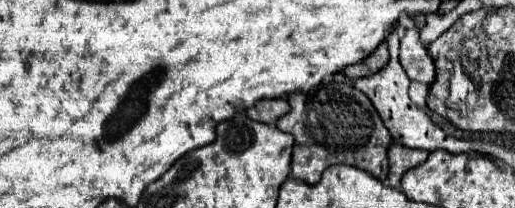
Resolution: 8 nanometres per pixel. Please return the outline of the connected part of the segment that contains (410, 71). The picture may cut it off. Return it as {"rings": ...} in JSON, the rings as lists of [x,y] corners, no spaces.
{"rings":[[[417,27],[407,29],[403,33],[399,61],[411,81],[419,81],[419,83],[427,83],[427,85],[433,83],[433,79],[435,79],[433,59],[429,55],[427,47],[421,43]]]}

